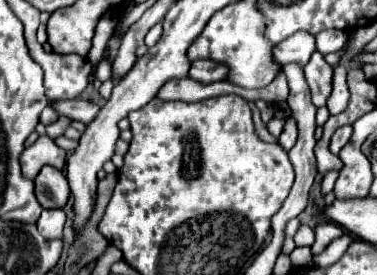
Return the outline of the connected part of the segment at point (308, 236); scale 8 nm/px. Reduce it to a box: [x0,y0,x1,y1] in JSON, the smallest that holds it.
[294,225,314,247]

